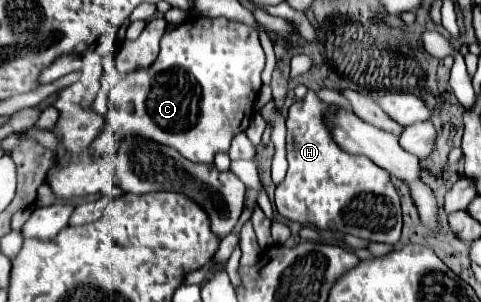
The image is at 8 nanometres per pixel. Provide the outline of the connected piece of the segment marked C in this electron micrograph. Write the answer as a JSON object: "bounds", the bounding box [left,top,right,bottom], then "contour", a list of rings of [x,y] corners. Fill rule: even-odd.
{"bounds":[87,18,265,164],"contour":[[[197,18],[183,22],[161,38],[159,58],[149,68],[139,72],[137,84],[143,92],[133,92],[133,74],[131,84],[119,84],[115,88],[115,100],[107,102],[105,126],[87,148],[87,154],[113,156],[119,150],[119,140],[127,136],[141,136],[145,140],[155,140],[163,146],[175,148],[181,156],[195,164],[213,164],[215,154],[229,152],[231,140],[249,126],[253,102],[261,88],[263,68],[265,52],[255,26],[227,18]]]}

